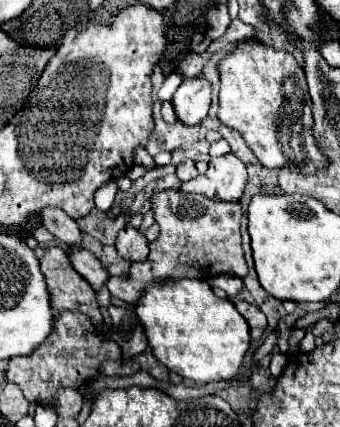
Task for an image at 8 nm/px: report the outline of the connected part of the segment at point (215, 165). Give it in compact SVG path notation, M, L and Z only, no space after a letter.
M232 154L212 158L208 172L182 184L184 192L200 192L206 198L222 202L238 202L246 186L246 166Z

